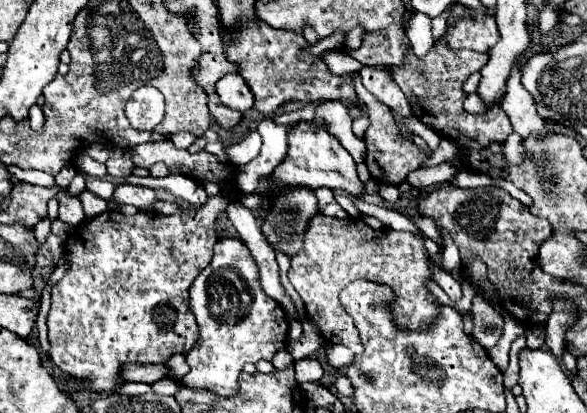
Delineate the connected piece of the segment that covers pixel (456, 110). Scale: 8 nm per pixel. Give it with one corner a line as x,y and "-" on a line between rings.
440,36
440,40
424,58
418,58
412,48
408,48
404,66
390,66
388,72
406,94
412,106
412,114
420,118
428,128
432,128
438,136
456,142
460,134
466,134
480,146
488,146
490,142
504,142
512,134
512,126
502,108
490,108
488,114
466,114
466,92
462,86
468,76
476,70
482,70
482,66
486,66
486,54
478,54
474,50
450,50
450,46
446,46
446,38

